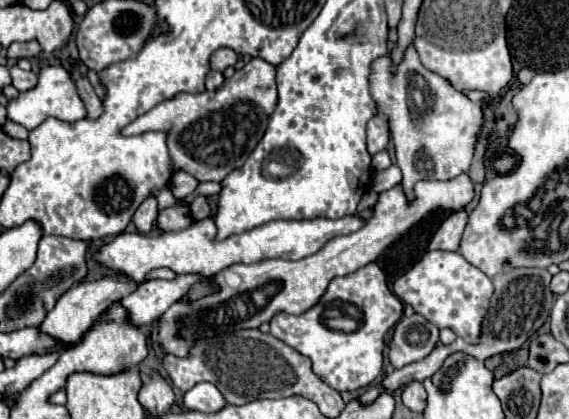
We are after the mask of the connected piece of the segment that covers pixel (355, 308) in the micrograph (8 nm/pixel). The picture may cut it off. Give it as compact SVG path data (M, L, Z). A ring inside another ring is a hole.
M369 263L361 269L357 269L351 275L345 277L335 277L325 295L317 301L317 305L313 305L311 309L307 309L301 315L291 315L291 313L277 313L271 319L271 335L277 337L279 341L287 343L289 347L293 347L295 351L299 351L301 355L309 357L313 363L313 373L317 377L321 377L329 387L333 387L335 391L343 393L343 391L357 391L367 387L377 375L381 375L383 371L383 349L385 349L385 335L387 331L401 319L403 315L403 303L389 291L387 283L385 283L385 275L379 269L379 265ZM325 319L335 319L335 323L339 323L337 329L329 329L325 325Z

